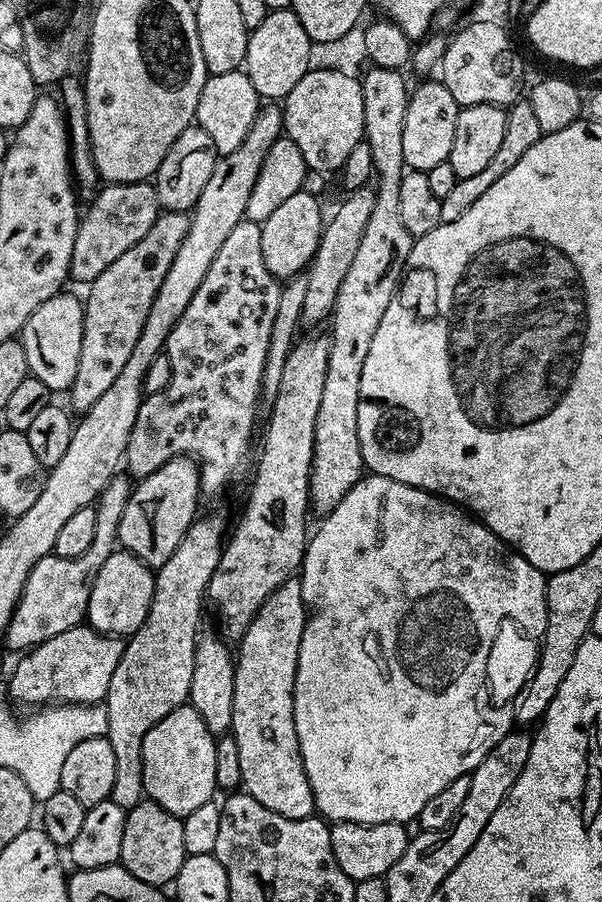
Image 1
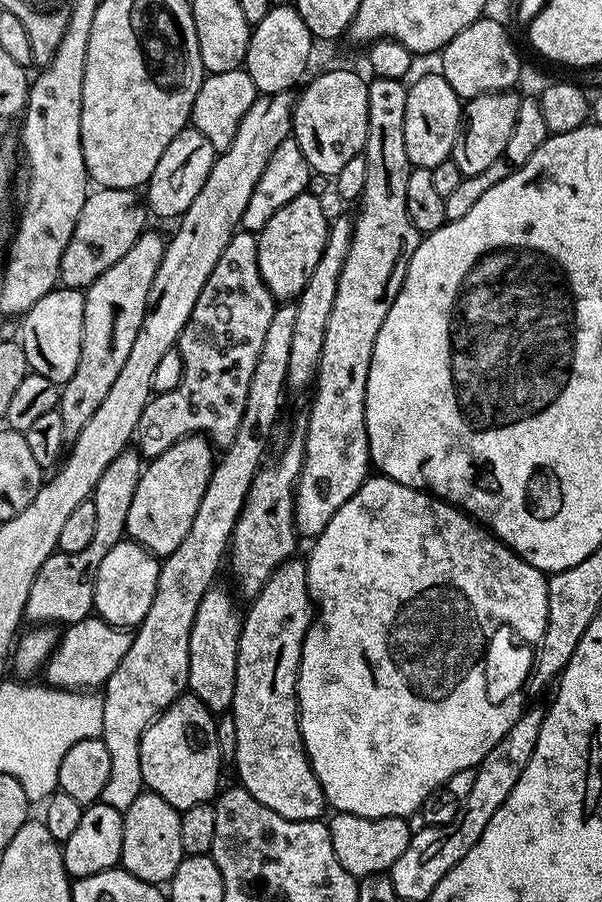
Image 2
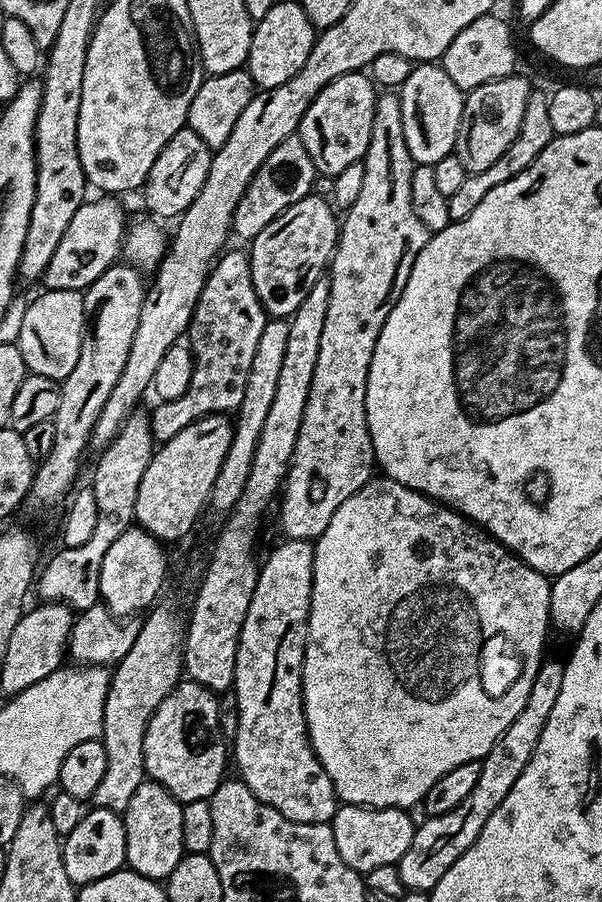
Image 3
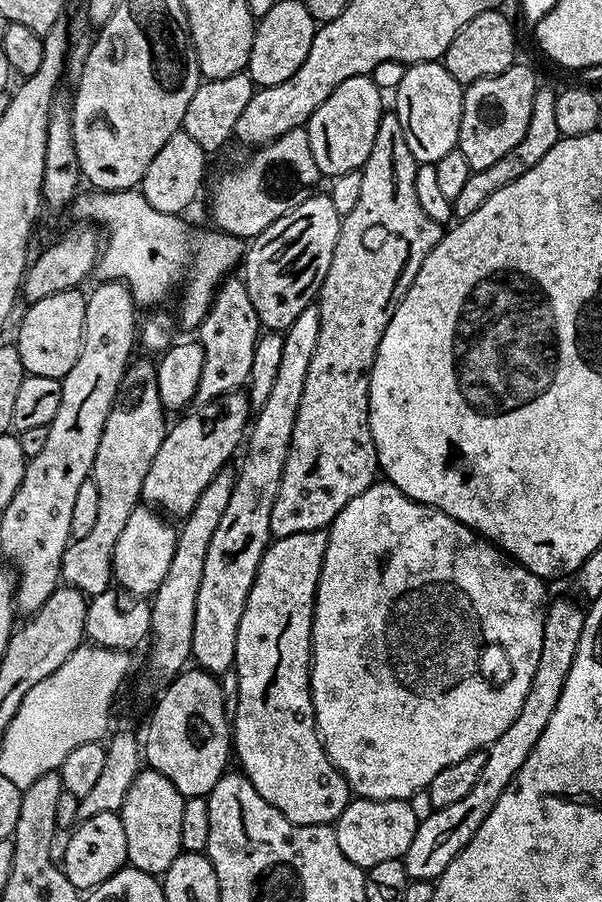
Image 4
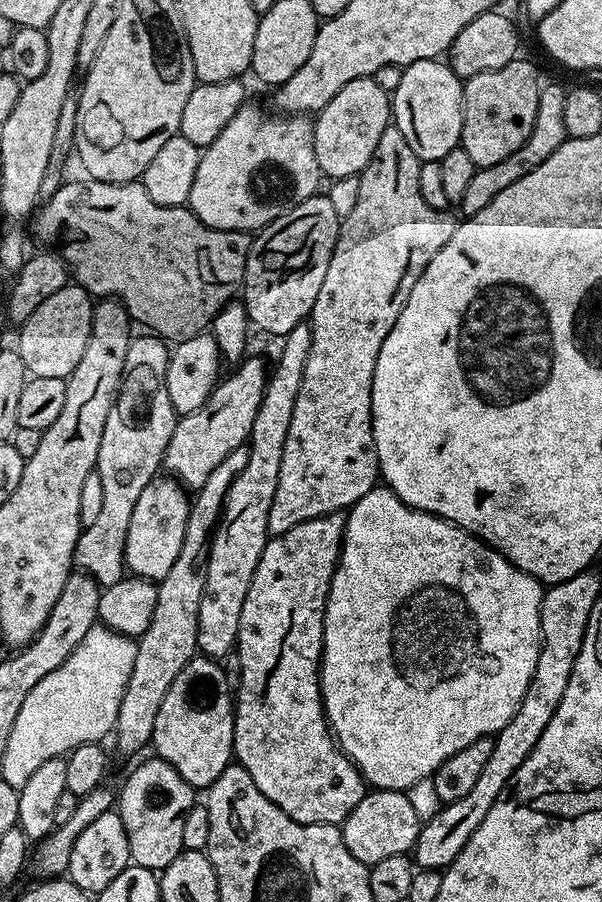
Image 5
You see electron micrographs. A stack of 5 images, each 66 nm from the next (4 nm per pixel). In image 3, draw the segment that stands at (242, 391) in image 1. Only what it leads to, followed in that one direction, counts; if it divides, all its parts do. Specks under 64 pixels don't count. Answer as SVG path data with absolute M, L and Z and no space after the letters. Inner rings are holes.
M225 251L213 263L192 320L188 323L186 343L194 358L190 386L182 398L157 403L157 408L151 409L148 421L152 427L153 441L163 442L174 438L178 430L203 416L235 413L242 402L242 390L246 390L246 378L250 374L262 326L266 326L269 318L254 290L249 253Z

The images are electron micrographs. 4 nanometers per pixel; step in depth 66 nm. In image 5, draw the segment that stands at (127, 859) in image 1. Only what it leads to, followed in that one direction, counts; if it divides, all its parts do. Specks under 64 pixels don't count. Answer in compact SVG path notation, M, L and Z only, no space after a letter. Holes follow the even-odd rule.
M144 760L118 788L118 811L126 826L126 838L132 855L131 863L138 868L163 870L185 851L182 822L197 803L198 792L165 760Z

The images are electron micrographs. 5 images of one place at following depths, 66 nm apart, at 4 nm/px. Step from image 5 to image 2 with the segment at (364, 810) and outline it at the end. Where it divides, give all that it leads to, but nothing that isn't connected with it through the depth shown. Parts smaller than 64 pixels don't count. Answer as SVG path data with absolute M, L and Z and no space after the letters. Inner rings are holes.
M336 812L333 820L327 821L330 830L330 842L338 862L352 876L379 876L387 873L402 858L406 846L412 841L413 832L409 821L402 816L390 818L362 818L358 814Z

